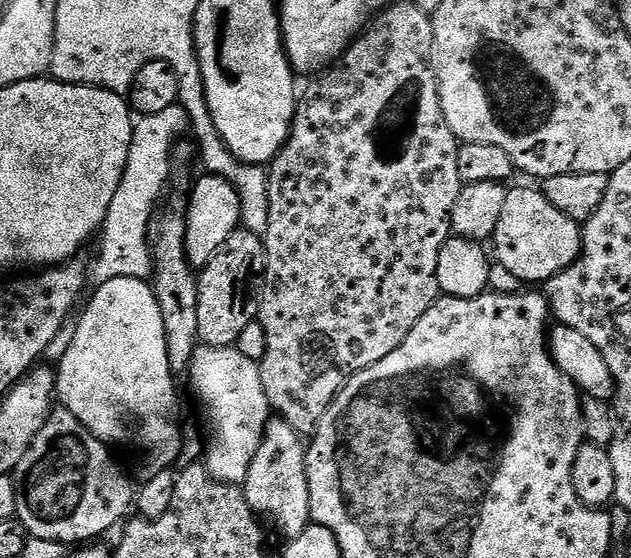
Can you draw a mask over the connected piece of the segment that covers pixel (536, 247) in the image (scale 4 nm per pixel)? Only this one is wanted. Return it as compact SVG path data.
M506 190L495 239L495 243L510 251L509 260L505 263L506 269L515 278L522 279L525 285L541 285L546 279L552 279L564 271L583 248L580 242L572 243L569 240L569 227L571 220L559 213L559 209L555 209L555 205L551 205L543 193L537 192L536 195L529 191L521 196L517 191Z

